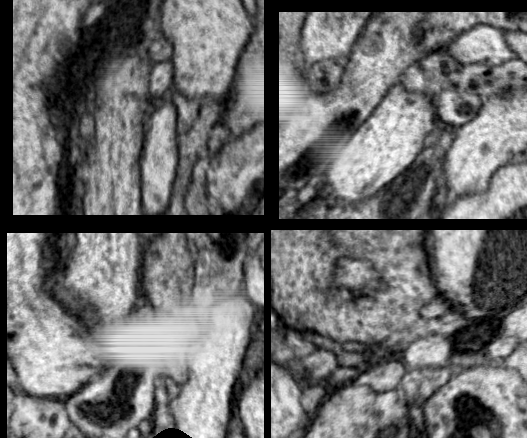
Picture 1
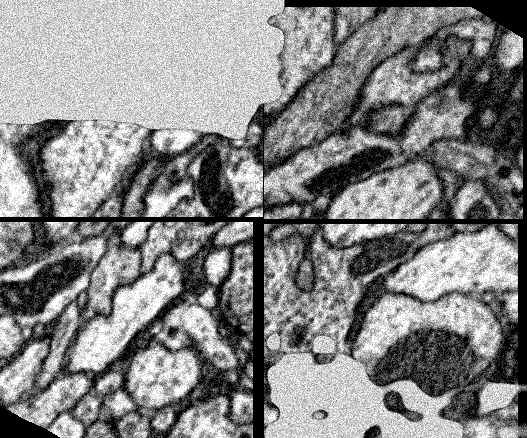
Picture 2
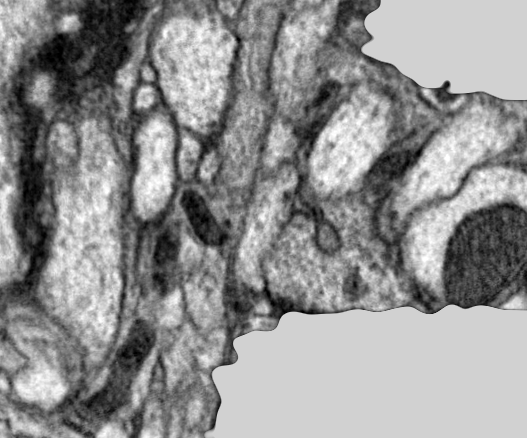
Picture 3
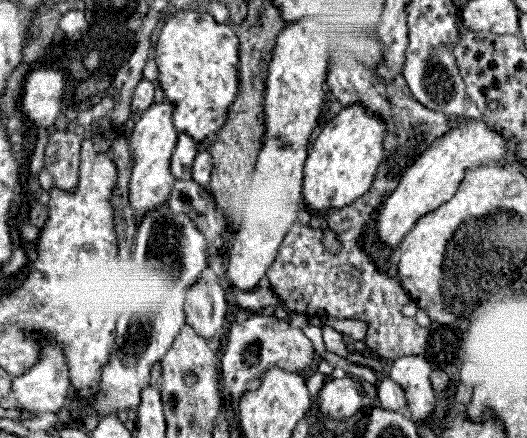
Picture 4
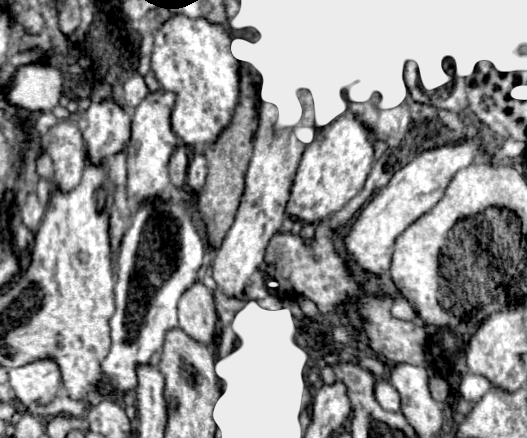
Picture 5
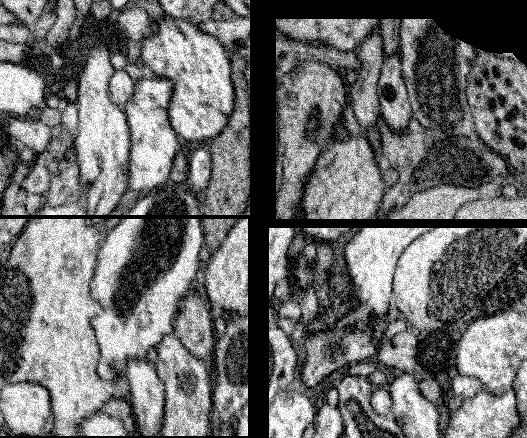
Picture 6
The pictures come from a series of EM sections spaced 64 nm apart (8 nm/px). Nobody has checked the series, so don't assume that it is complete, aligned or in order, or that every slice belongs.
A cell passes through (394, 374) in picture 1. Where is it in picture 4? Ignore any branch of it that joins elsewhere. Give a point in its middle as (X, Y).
(340, 399)

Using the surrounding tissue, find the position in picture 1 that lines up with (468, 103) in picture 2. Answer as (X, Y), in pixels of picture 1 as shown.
(393, 32)

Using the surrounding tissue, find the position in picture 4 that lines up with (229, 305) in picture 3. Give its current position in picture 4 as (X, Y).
(230, 304)

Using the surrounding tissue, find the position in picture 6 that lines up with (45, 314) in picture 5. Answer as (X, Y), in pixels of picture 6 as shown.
(30, 315)

